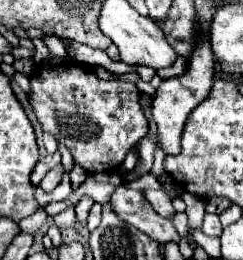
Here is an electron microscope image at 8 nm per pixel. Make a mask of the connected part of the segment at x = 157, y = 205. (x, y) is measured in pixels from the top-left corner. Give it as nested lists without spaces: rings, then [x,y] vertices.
[[[147,189],[147,191],[143,191],[145,193],[145,199],[151,203],[151,207],[161,215],[161,217],[165,217],[165,219],[173,219],[175,217],[175,209],[173,209],[173,205],[171,205],[171,197],[165,193],[165,191],[151,191],[151,189]]]

